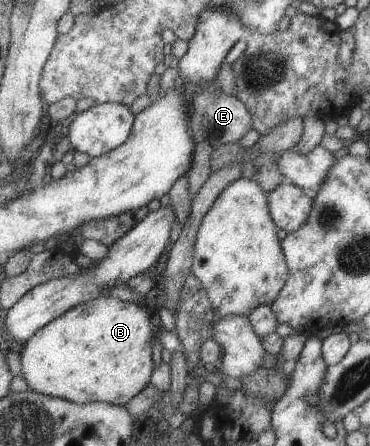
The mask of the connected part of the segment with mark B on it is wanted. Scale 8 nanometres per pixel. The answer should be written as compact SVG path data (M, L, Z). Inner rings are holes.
M110 296L95 297L89 299L85 303L75 305L71 307L66 313L59 315L56 319L49 321L46 325L43 325L41 329L35 331L32 337L29 337L24 344L22 344L22 350L20 351L20 363L21 363L21 376L27 384L28 390L35 391L50 397L60 398L73 402L79 405L85 405L87 403L107 403L107 405L125 406L139 391L142 391L150 383L150 377L153 373L153 359L151 358L150 342L153 336L154 327L150 321L151 311L143 309L141 303L137 306L135 302L129 303L125 301L119 301L117 298Z

